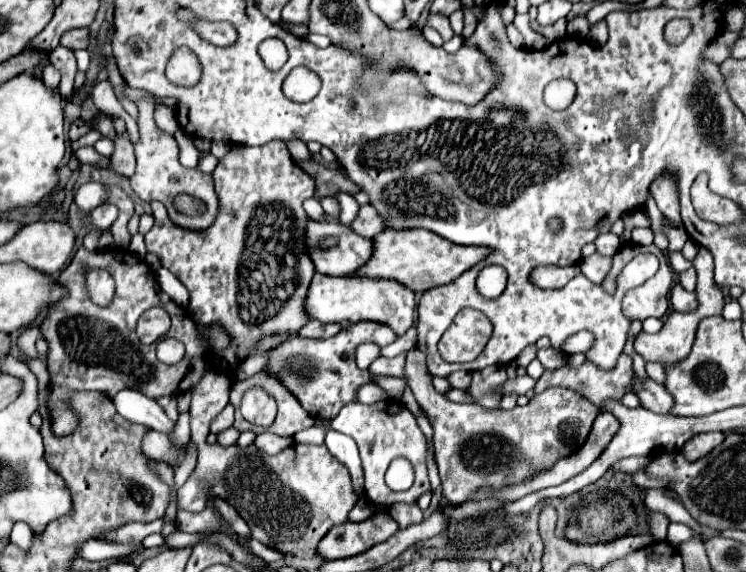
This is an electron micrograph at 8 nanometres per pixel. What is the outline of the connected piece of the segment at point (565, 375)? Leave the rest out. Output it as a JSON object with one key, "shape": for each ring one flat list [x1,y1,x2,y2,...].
{"shape":[[622,353,620,359,618,359,616,369,612,369,612,371,602,371,594,363,588,363,588,361,584,365,580,365,580,367,574,367,574,369,568,369,568,367,556,369,556,371,548,371,546,369,540,379,538,379,538,383,536,383,534,393,540,393,540,391,544,391,548,387,574,389,576,393,582,393,582,397,586,397,588,401,594,401,594,405,600,407,600,413,604,413,606,411,604,403,610,401,610,399,612,401,620,401,626,393,632,391,630,385,632,385,632,357,626,355,626,353]]}

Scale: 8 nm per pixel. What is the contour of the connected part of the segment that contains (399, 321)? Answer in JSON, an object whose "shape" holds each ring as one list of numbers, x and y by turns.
{"shape":[[316,273,306,297,306,311,312,319,322,323,358,323,358,321,378,321,390,325,398,335,406,333,414,321,416,309,416,293,406,289,406,285,398,285,398,281,370,281,370,277,326,277]]}

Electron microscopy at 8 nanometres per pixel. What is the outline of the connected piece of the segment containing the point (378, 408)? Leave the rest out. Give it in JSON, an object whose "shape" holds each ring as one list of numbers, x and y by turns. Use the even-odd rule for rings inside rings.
{"shape":[[378,401,374,405,362,405,362,403,350,403,342,407,342,413,330,421,330,427,338,433,344,433,352,437,360,449,362,457,362,467,364,467,364,479,366,479,366,495,372,503,380,507,390,507,394,503,414,503,420,495,430,491,430,481,426,473,426,437,420,433,420,427,416,425,414,415,404,409,401,403,392,403,392,401],[404,457,412,463,414,467,414,485,408,491,396,493,384,483,384,473,392,459]]}

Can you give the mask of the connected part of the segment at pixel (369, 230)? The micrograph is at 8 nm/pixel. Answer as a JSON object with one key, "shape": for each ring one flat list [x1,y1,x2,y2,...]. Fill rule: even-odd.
{"shape":[[362,205,356,221,350,225,358,235,362,237,374,237,374,233,382,233,386,225,382,225,382,217,378,217,378,211,372,205]]}

